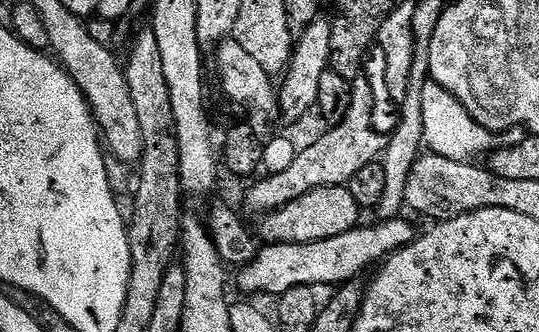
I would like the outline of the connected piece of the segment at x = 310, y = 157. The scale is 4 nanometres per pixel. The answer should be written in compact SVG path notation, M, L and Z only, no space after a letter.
M353 91L350 114L346 114L340 125L329 127L325 132L325 136L318 137L309 148L301 147L296 153L294 162L290 162L290 166L287 170L282 170L282 174L268 174L263 177L265 180L255 181L257 184L244 196L244 204L256 215L256 218L263 218L268 213L294 202L294 198L302 198L302 194L310 194L310 190L347 186L350 178L354 178L354 174L358 174L362 166L377 163L384 155L386 140L383 135L380 137L372 129L372 96L368 92Z

